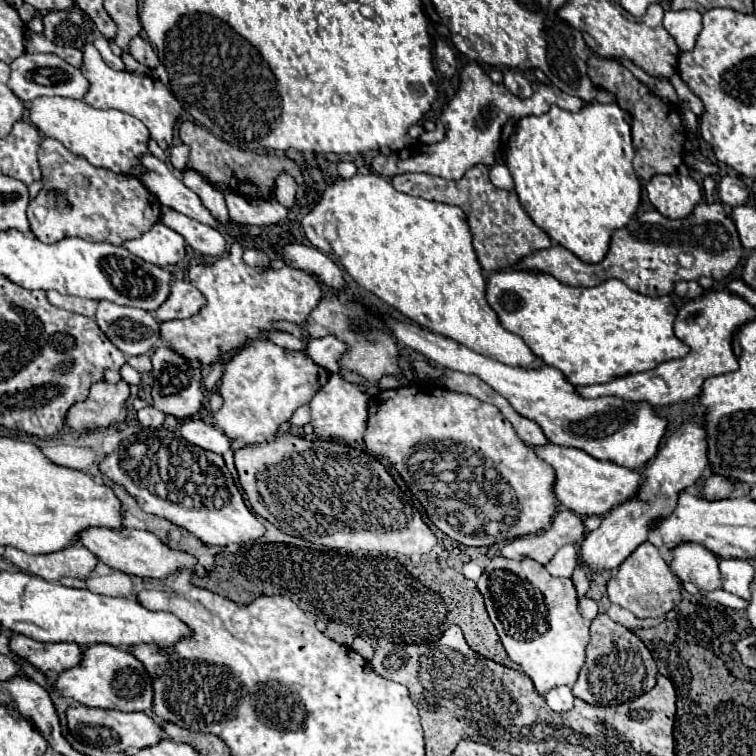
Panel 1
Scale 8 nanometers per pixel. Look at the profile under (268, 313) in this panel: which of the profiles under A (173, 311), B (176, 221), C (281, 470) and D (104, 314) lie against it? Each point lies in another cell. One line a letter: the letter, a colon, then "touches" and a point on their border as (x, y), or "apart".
A: touches (195, 313)
B: touches (221, 255)
C: apart
D: touches (160, 332)

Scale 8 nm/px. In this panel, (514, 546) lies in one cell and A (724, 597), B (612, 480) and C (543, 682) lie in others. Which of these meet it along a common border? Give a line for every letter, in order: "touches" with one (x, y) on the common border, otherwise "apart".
A: apart
B: touches (573, 511)
C: touches (521, 559)

